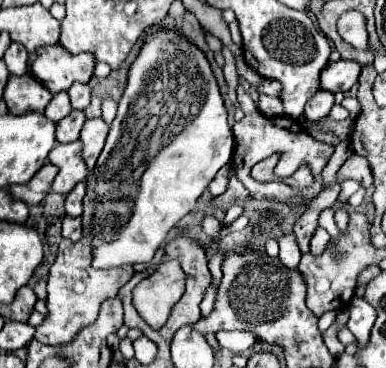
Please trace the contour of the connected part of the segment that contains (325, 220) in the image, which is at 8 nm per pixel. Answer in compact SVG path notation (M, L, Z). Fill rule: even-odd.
M330 207L320 211L320 215L318 215L318 225L324 227L324 229L330 233L332 241L338 241L338 227L336 227L336 223L334 223L334 211L332 211Z

